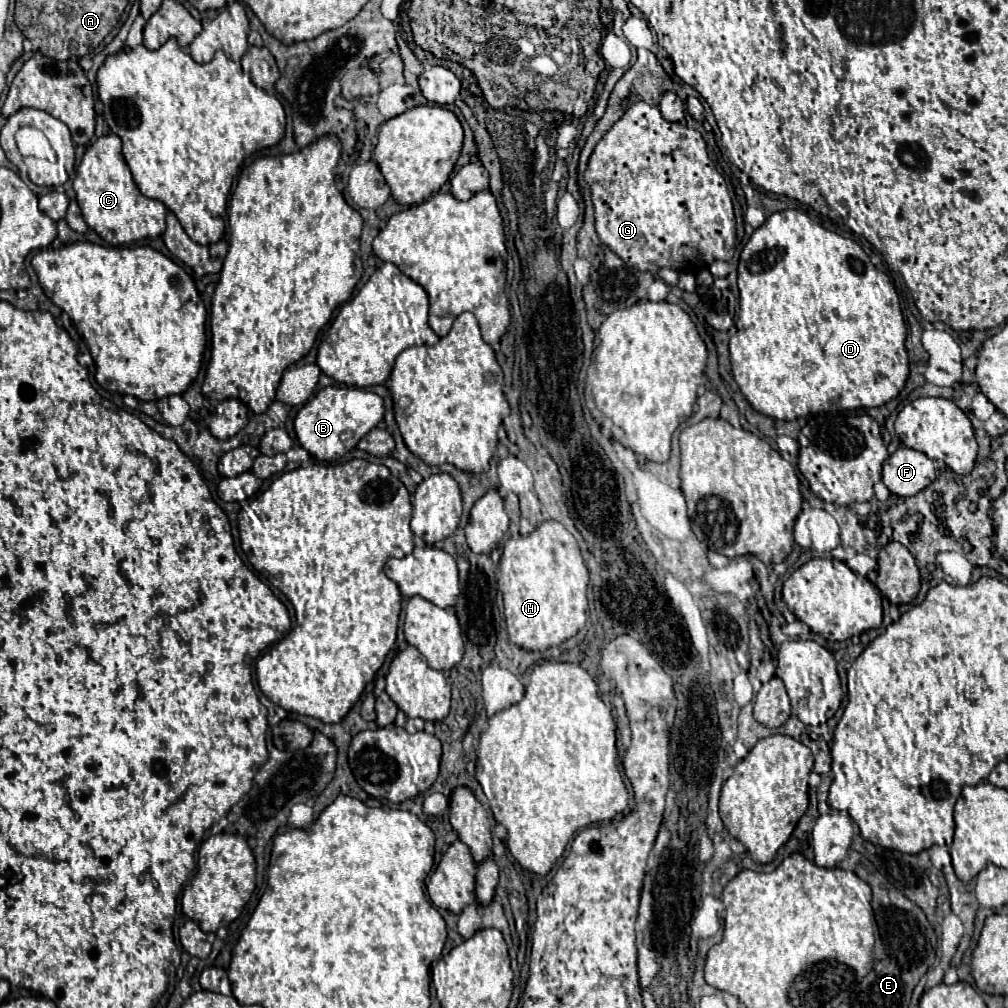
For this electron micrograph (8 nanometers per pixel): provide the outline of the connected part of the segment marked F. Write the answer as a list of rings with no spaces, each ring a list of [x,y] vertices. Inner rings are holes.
[[[900,446],[886,462],[882,470],[882,482],[896,496],[914,496],[936,478],[934,462],[912,448]]]

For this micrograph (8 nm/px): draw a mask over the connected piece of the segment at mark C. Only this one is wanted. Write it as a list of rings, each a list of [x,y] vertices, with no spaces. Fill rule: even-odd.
[[[116,134],[98,138],[86,150],[76,170],[74,190],[86,224],[112,246],[132,244],[144,238],[156,238],[166,228],[166,206],[160,200],[146,198],[138,190],[122,158],[122,142]]]

